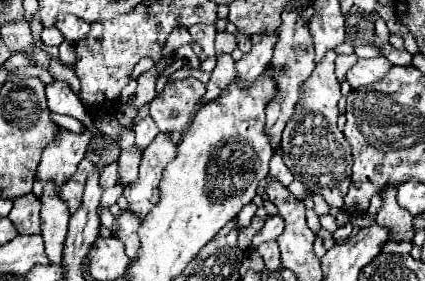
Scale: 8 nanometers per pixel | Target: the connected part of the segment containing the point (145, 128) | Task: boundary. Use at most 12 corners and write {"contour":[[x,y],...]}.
{"contour":[[143,118],[135,124],[139,148],[147,148],[157,132],[153,118]]}

